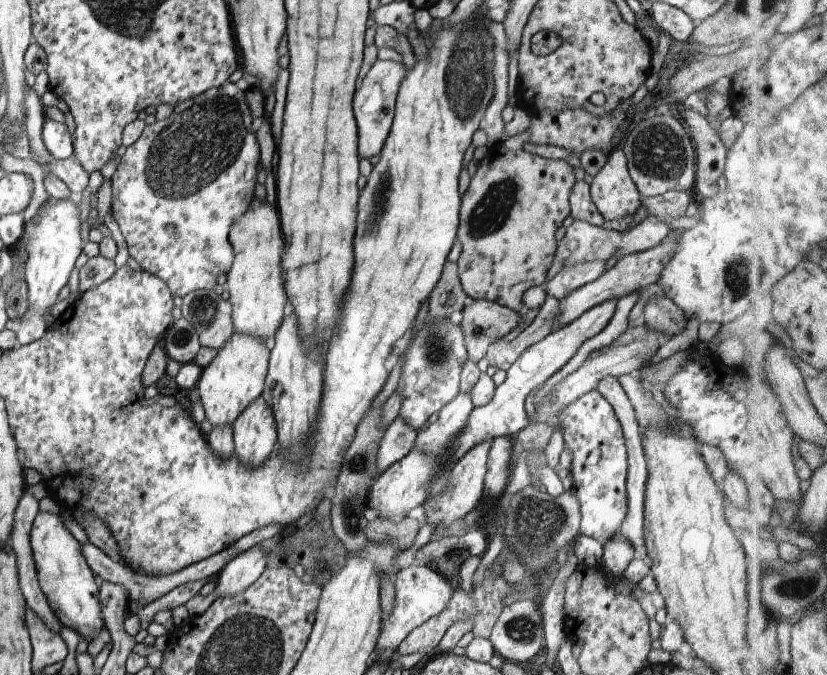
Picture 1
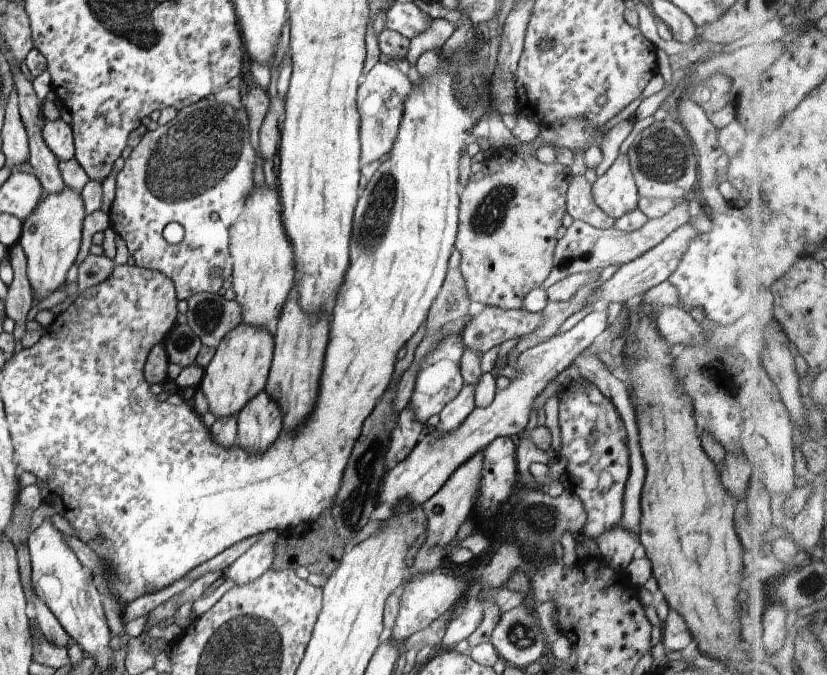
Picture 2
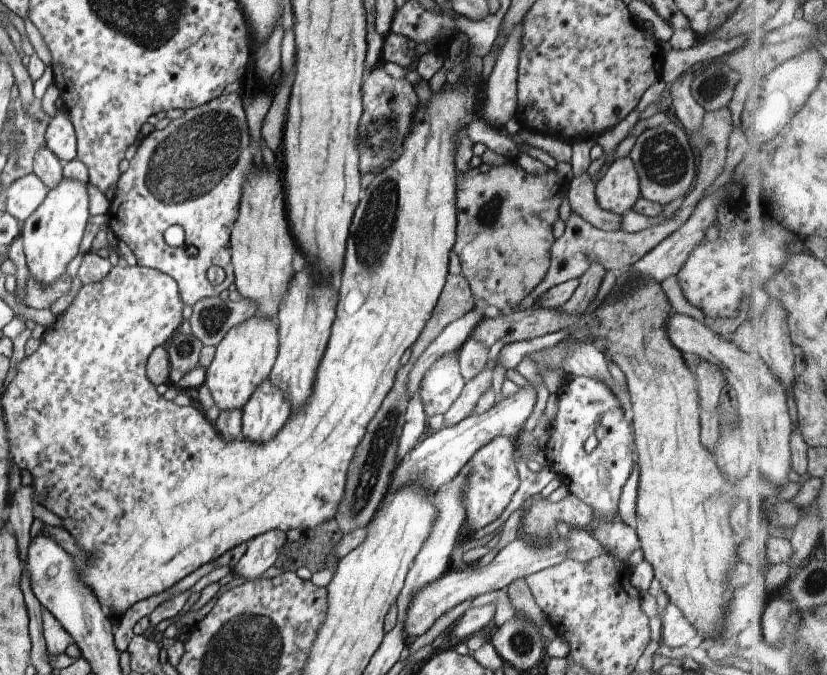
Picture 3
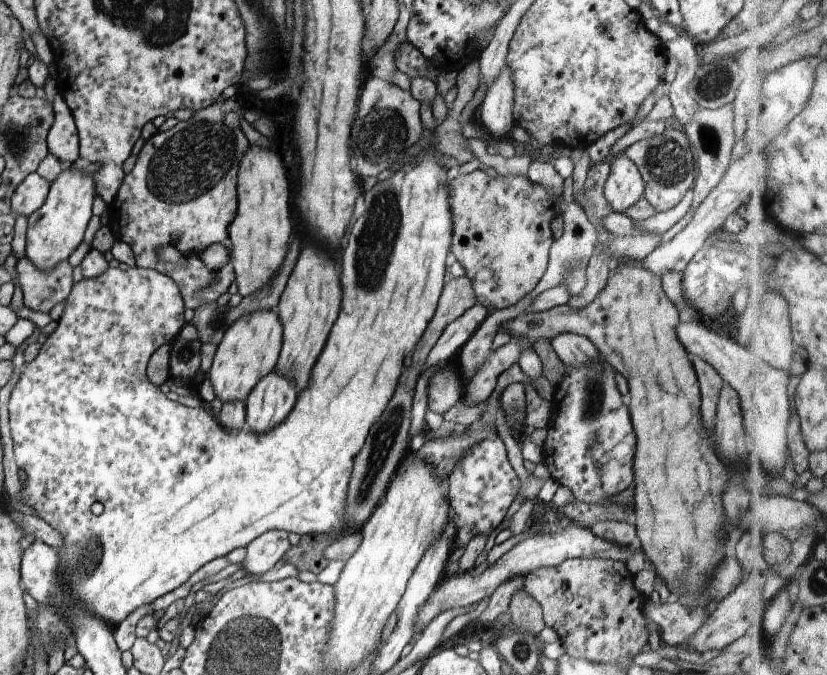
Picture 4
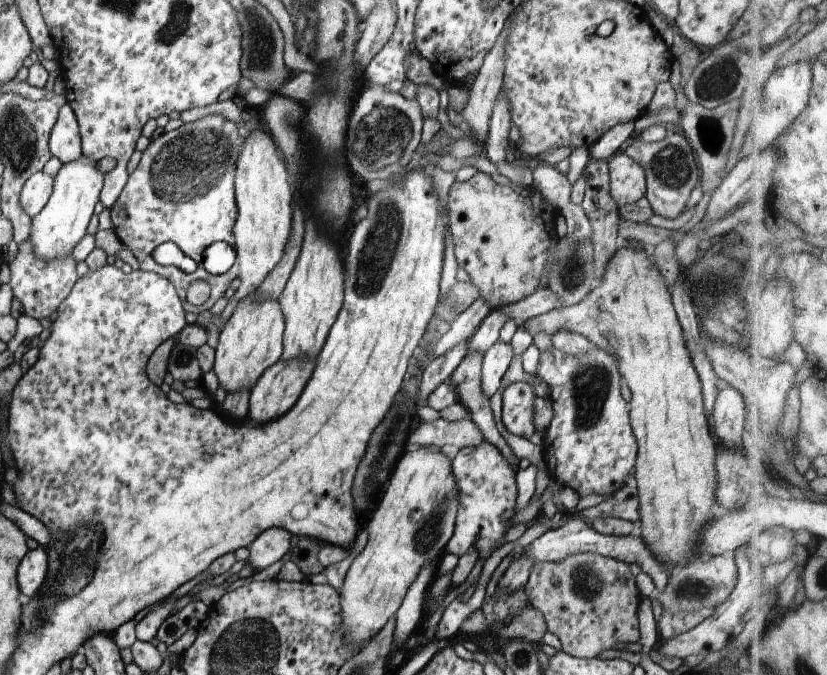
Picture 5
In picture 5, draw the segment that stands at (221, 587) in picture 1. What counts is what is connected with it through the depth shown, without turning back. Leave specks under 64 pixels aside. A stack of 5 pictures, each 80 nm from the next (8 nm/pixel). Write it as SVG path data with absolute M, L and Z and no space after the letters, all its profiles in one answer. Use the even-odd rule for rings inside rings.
M272 527L258 535L250 545L248 563L255 571L261 571L280 560L292 546L292 533L283 528Z

